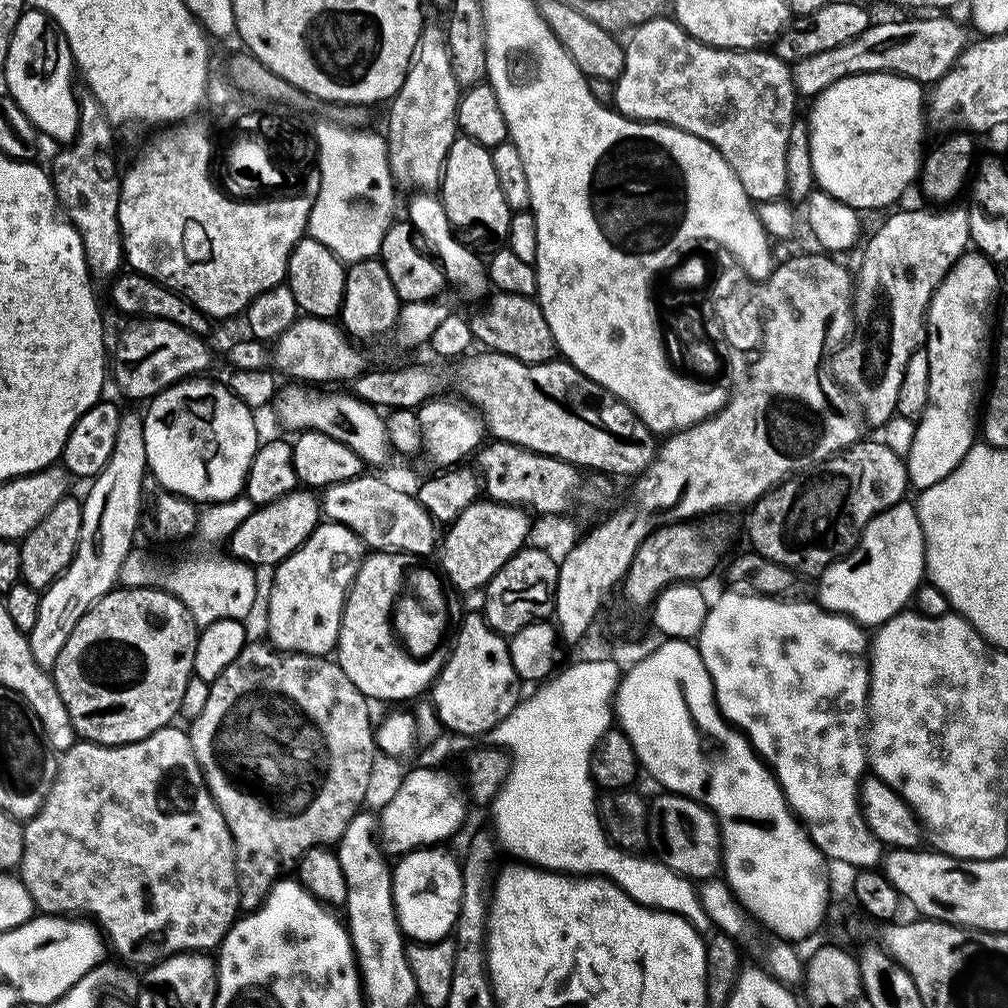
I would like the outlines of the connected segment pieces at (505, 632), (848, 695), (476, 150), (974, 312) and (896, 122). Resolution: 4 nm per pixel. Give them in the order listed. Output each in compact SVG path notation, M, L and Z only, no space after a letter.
M525 546L514 553L483 589L482 615L486 623L501 636L510 638L522 626L547 621L556 607L559 569L559 563L542 549Z
M727 590L721 594L717 600L711 601L708 613L706 614L706 622L702 626L700 635L698 637L698 647L700 650L700 657L702 662L706 666L706 670L710 674L712 679L712 689L716 695L716 704L720 707L720 713L723 714L724 719L728 721L732 727L743 732L748 738L749 744L752 749L758 753L761 760L771 768L772 773L776 776L776 780L780 783L780 788L784 791L784 796L788 800L788 806L796 814L797 820L808 829L808 837L814 842L814 846L819 852L823 852L825 857L829 861L837 860L840 864L849 864L852 870L872 870L881 863L882 860L882 845L880 839L870 830L870 826L864 821L864 815L860 809L860 782L866 775L866 769L868 768L868 753L866 751L866 725L868 719L868 661L870 659L870 636L861 625L857 624L855 620L851 620L849 616L839 616L837 612L830 612L826 608L820 607L819 603L813 602L812 604L808 600L784 600L788 598L777 598L775 596L757 596L754 592L742 592L739 590Z
M457 135L444 163L438 195L453 229L480 227L504 238L507 237L514 208L508 205L508 196L500 185L500 172L492 156L495 155L489 149L475 144L470 137Z
M972 250L967 254L961 256L958 263L953 264L944 276L944 281L936 288L936 293L932 295L932 300L928 304L928 318L926 321L926 347L928 350L928 357L930 358L930 398L928 405L924 411L924 415L919 417L918 423L915 425L916 433L912 436L912 445L906 451L906 463L908 466L908 483L913 489L923 490L934 486L934 482L942 482L942 478L946 478L946 474L950 474L958 466L958 462L962 462L962 458L967 454L978 436L978 404L976 408L976 399L981 399L982 393L986 388L986 377L990 372L990 341L994 336L994 324L988 319L993 319L994 309L997 307L998 299L996 295L1000 292L1000 276L997 265L993 264L991 260L981 256L979 252Z
M859 72L856 75L843 77L834 82L829 88L823 89L818 96L811 101L812 113L806 116L809 136L809 152L813 164L815 183L821 193L838 198L851 208L865 210L864 208L884 208L892 204L908 187L913 187L917 179L922 163L922 148L920 143L924 140L924 128L926 129L926 92L916 80L905 76L898 76L895 72Z

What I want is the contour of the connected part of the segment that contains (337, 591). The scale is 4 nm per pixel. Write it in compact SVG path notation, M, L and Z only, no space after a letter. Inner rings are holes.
M321 522L312 531L310 538L294 554L275 565L272 589L268 592L268 637L267 643L282 652L301 652L307 656L328 656L340 643L340 627L344 617L344 601L356 579L360 565L364 563L364 543L346 525Z

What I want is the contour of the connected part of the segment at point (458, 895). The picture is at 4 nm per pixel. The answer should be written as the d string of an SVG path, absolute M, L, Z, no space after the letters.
M440 846L416 848L395 861L392 870L392 905L400 931L409 941L436 944L453 935L462 902L462 864Z

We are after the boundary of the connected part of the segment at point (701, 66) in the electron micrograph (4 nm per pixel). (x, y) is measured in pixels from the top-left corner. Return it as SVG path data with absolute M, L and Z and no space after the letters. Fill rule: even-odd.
M675 19L645 20L628 36L624 69L614 81L615 111L633 120L668 124L702 138L726 158L730 170L742 182L742 190L754 202L778 200L787 193L786 154L792 121L797 119L798 93L793 69L768 50L715 48L695 40Z

